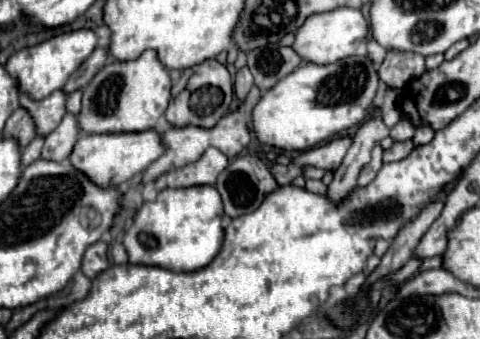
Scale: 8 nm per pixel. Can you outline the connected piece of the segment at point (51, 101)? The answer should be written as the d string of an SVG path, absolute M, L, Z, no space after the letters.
M54 91L40 101L32 101L28 95L20 95L20 107L26 107L30 115L34 115L34 125L38 127L38 137L46 137L64 117L66 95L62 91Z

